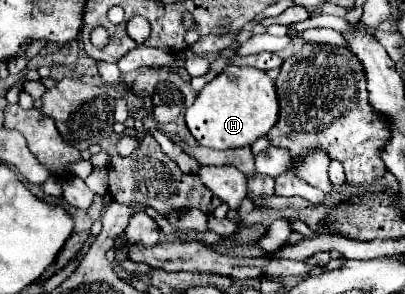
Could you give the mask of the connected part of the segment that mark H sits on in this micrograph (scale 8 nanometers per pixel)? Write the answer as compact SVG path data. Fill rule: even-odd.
M226 66L212 82L208 82L194 104L186 110L186 124L192 136L208 148L228 150L250 146L278 122L278 96L274 80L252 66Z

